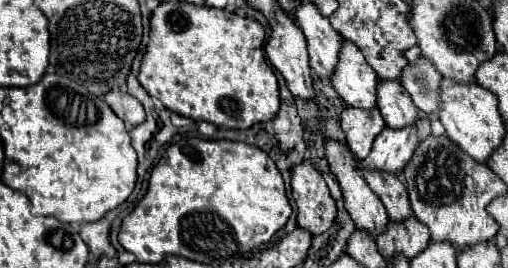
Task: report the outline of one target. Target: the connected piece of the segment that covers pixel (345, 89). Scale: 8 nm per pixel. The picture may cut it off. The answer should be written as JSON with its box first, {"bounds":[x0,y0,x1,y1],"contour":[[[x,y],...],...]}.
{"bounds":[331,40,377,110],"contour":[[[343,40],[337,70],[331,80],[335,92],[349,106],[371,110],[377,106],[377,80],[375,70],[365,62],[359,48],[353,46],[353,42]]]}

